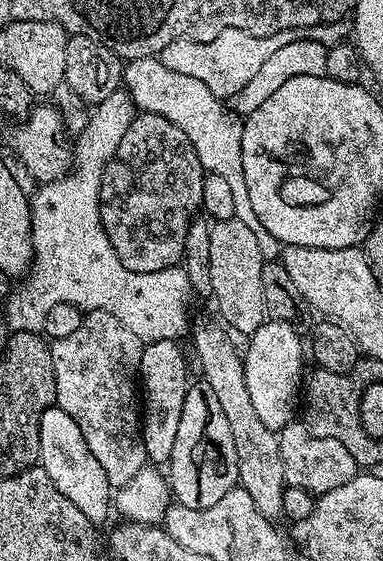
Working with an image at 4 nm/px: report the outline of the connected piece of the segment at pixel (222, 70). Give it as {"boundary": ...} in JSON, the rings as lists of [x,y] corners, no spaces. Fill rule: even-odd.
{"boundary":[[[341,18],[340,21],[325,22],[320,25],[310,25],[308,28],[286,28],[281,32],[274,32],[268,37],[256,37],[242,29],[225,29],[211,41],[196,42],[187,38],[173,41],[158,55],[160,61],[175,72],[193,76],[204,82],[217,97],[228,100],[236,92],[252,80],[260,67],[268,62],[275,52],[280,52],[287,44],[298,42],[319,43],[326,49],[343,45],[353,35],[353,21]]]}

